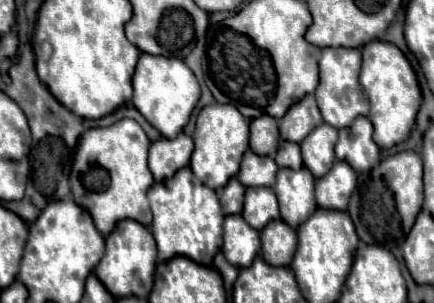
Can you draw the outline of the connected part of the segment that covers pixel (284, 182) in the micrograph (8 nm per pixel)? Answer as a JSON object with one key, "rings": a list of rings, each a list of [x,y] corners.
{"rings":[[[306,167],[298,171],[280,169],[272,189],[280,203],[280,217],[284,223],[292,225],[292,229],[296,229],[316,211],[314,177]]]}

